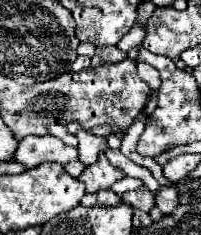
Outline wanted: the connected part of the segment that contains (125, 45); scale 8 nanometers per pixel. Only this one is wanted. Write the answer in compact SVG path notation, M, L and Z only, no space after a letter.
M135 24L135 28L117 44L117 48L119 50L123 50L123 52L129 52L131 48L135 48L135 46L141 46L141 42L143 42L143 36L145 36L145 28L143 26L139 26L139 24Z

